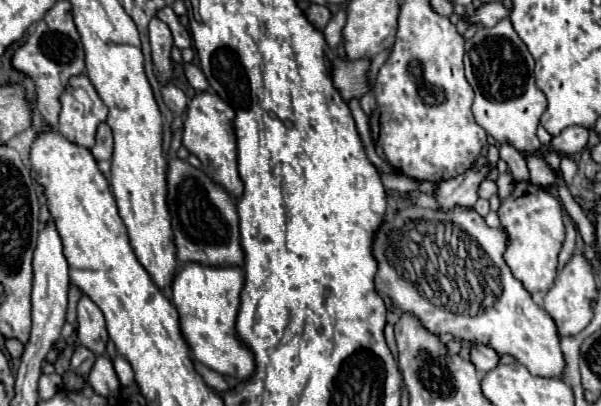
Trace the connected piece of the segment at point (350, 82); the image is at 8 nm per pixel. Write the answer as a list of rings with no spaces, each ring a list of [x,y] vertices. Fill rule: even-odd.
[[[337,58],[333,64],[333,84],[339,88],[343,100],[347,102],[349,98],[359,98],[363,92],[369,90],[367,84],[367,70],[369,70],[369,60],[341,60]]]

